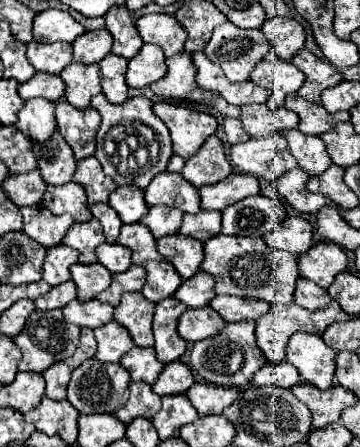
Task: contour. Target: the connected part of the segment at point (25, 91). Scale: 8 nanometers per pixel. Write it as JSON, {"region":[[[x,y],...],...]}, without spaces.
{"region":[[[37,72],[29,82],[19,84],[19,96],[23,100],[41,96],[51,102],[57,102],[63,94],[65,94],[65,82],[59,76],[49,76],[43,72]]]}

